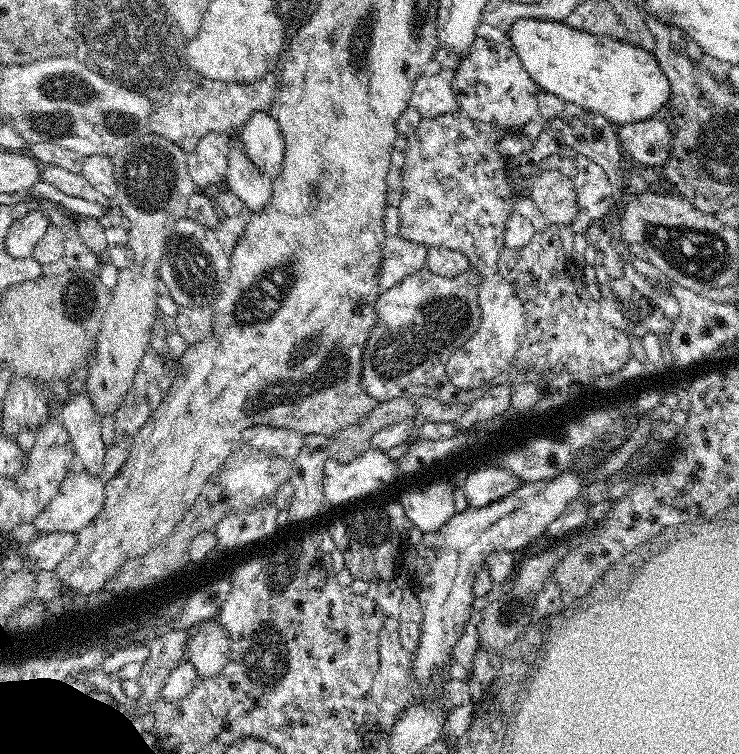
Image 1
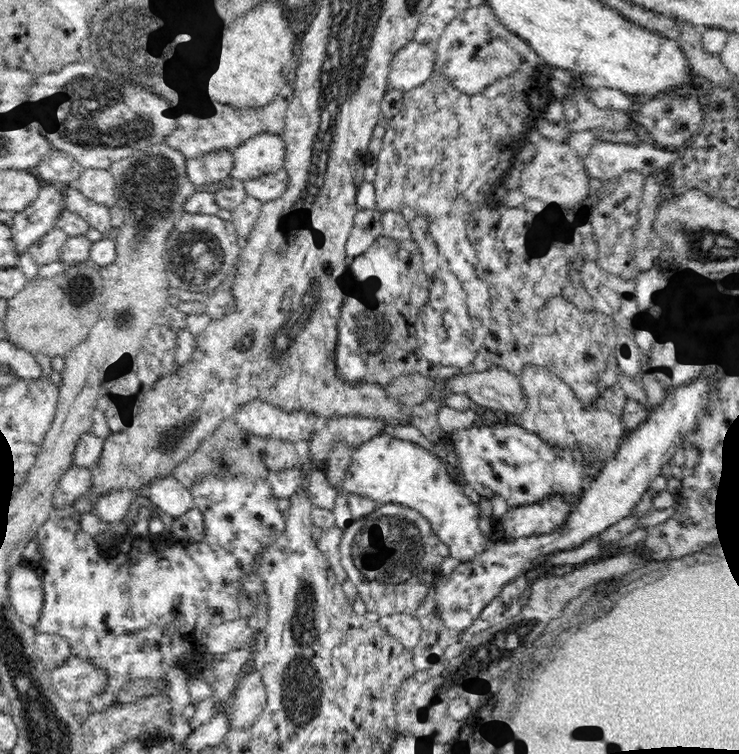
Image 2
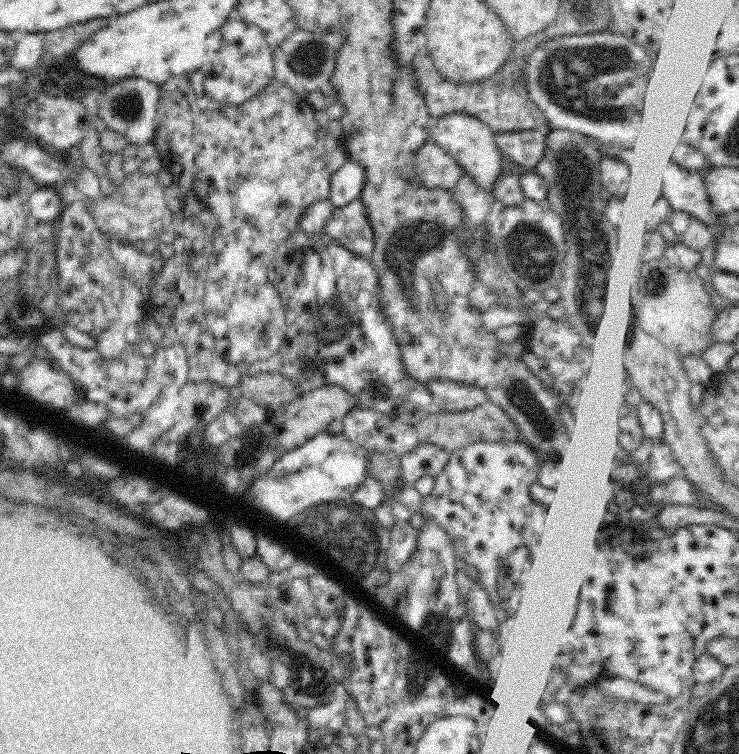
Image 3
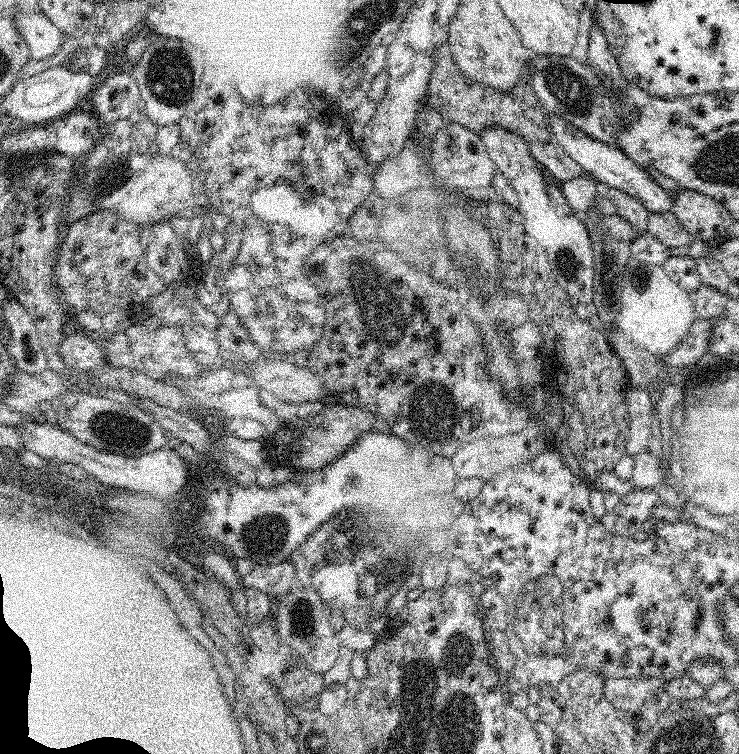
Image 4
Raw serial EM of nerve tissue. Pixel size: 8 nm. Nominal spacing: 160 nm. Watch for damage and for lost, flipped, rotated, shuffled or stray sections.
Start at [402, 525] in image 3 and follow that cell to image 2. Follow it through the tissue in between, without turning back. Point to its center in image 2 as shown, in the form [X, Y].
[327, 545]

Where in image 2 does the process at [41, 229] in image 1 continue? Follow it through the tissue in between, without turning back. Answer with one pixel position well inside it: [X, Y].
[36, 220]

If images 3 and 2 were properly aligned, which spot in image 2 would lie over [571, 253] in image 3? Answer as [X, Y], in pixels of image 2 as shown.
[154, 260]

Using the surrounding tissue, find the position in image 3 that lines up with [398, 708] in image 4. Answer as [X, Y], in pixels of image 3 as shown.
[405, 657]

